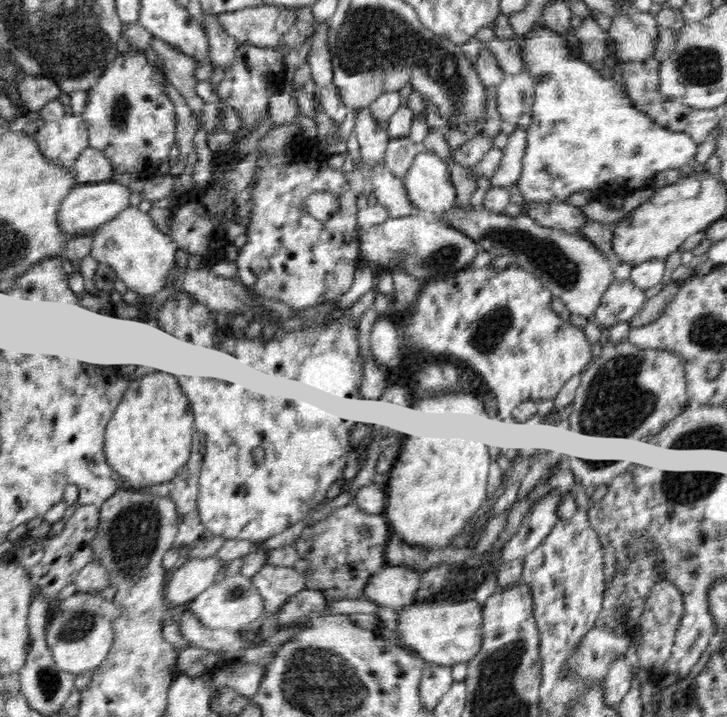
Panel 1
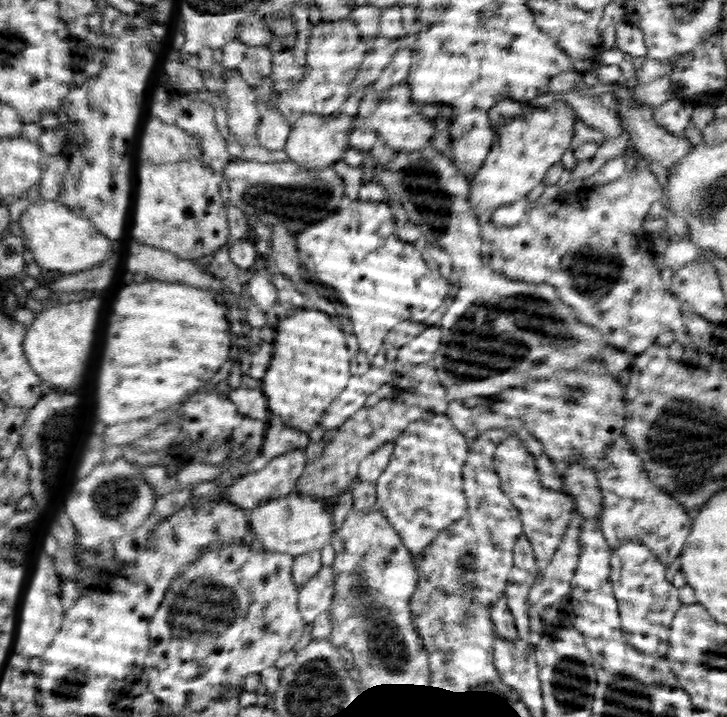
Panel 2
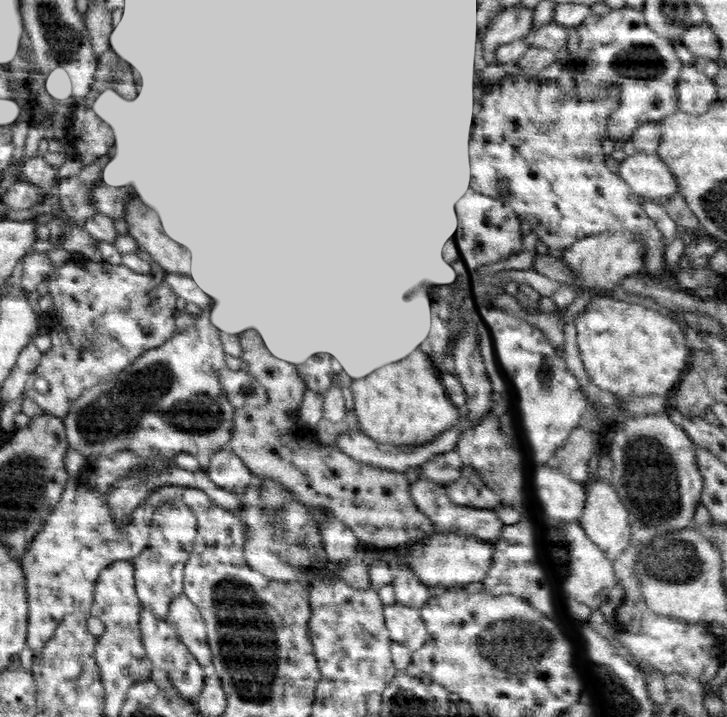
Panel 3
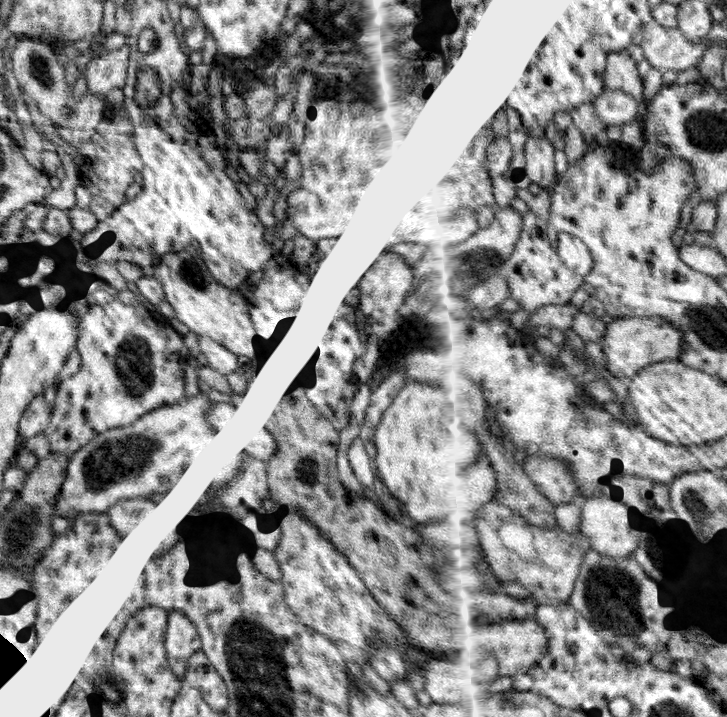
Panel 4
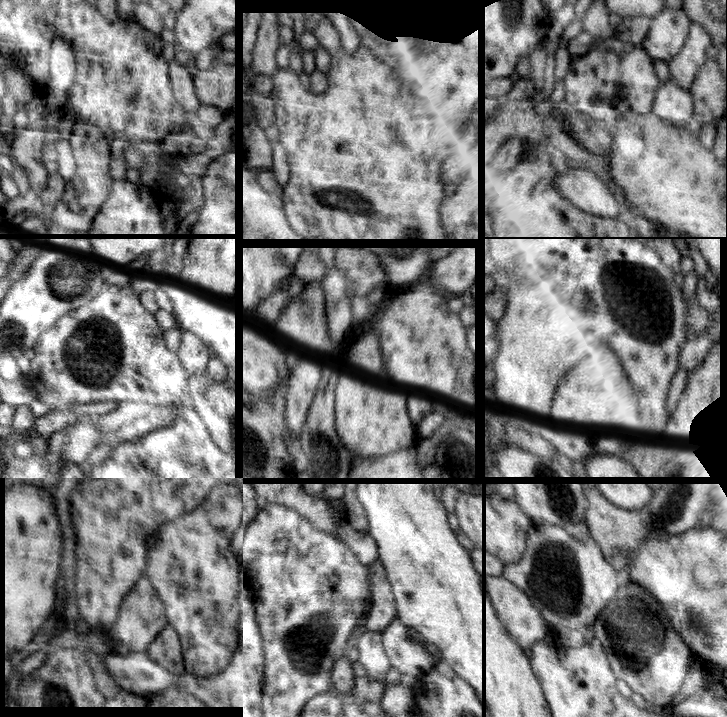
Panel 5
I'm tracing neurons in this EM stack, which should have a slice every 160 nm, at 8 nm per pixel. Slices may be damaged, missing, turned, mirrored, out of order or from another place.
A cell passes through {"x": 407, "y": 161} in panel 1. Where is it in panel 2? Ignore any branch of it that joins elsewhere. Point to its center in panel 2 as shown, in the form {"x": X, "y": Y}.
{"x": 273, "y": 130}

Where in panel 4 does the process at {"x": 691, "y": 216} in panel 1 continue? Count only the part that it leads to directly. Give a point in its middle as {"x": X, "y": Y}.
{"x": 202, "y": 304}

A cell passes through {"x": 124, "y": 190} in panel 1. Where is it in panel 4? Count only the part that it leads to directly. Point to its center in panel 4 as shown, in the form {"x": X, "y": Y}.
{"x": 705, "y": 260}

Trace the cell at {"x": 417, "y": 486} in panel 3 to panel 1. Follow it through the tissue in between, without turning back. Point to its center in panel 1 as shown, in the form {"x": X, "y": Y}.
{"x": 393, "y": 588}

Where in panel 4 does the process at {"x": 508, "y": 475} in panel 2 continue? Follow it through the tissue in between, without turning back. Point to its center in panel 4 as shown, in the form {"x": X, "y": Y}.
{"x": 181, "y": 641}

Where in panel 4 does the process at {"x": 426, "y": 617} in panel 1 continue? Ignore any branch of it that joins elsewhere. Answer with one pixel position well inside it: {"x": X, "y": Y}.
{"x": 492, "y": 652}

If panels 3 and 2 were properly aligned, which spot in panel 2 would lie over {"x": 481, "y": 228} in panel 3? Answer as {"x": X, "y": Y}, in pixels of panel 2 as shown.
{"x": 172, "y": 205}

